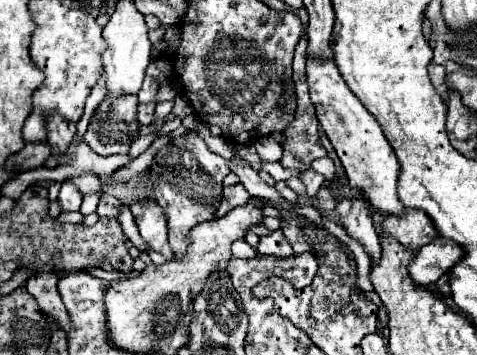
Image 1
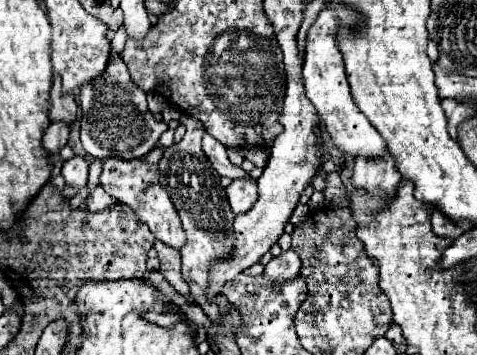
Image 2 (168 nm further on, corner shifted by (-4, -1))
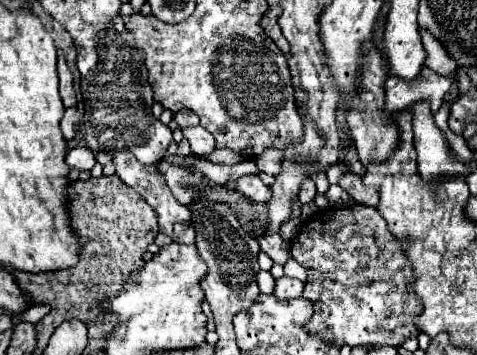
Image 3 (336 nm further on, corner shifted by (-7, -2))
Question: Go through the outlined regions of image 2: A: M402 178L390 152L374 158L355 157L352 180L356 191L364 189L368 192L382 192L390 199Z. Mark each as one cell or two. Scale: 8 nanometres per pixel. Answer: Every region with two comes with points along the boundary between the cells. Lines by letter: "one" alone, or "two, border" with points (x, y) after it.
A: one

